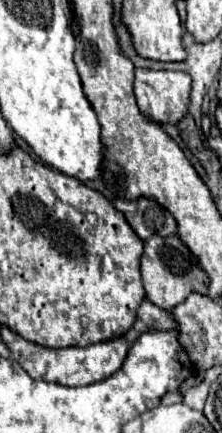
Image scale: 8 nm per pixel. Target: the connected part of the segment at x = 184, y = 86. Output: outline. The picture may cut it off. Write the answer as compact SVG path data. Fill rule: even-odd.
M135 69L135 97L141 113L153 123L177 125L189 109L191 93L191 75L183 71L147 71Z

